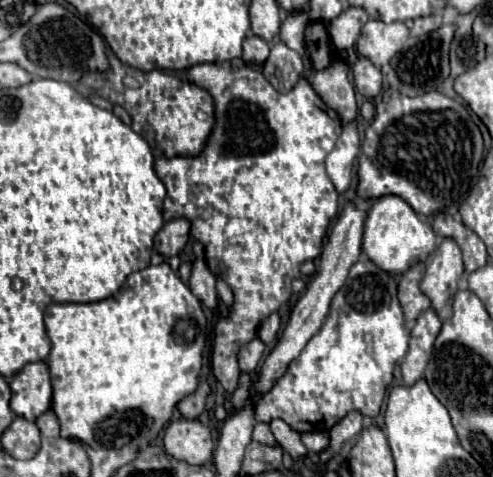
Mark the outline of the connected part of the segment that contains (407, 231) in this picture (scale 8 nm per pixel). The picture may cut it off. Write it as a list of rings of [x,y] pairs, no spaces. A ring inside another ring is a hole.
[[[381,196],[373,202],[373,208],[367,214],[361,252],[381,270],[391,276],[405,274],[413,264],[425,262],[427,256],[435,250],[435,234],[431,226],[427,226],[413,208],[401,200],[399,196]]]

